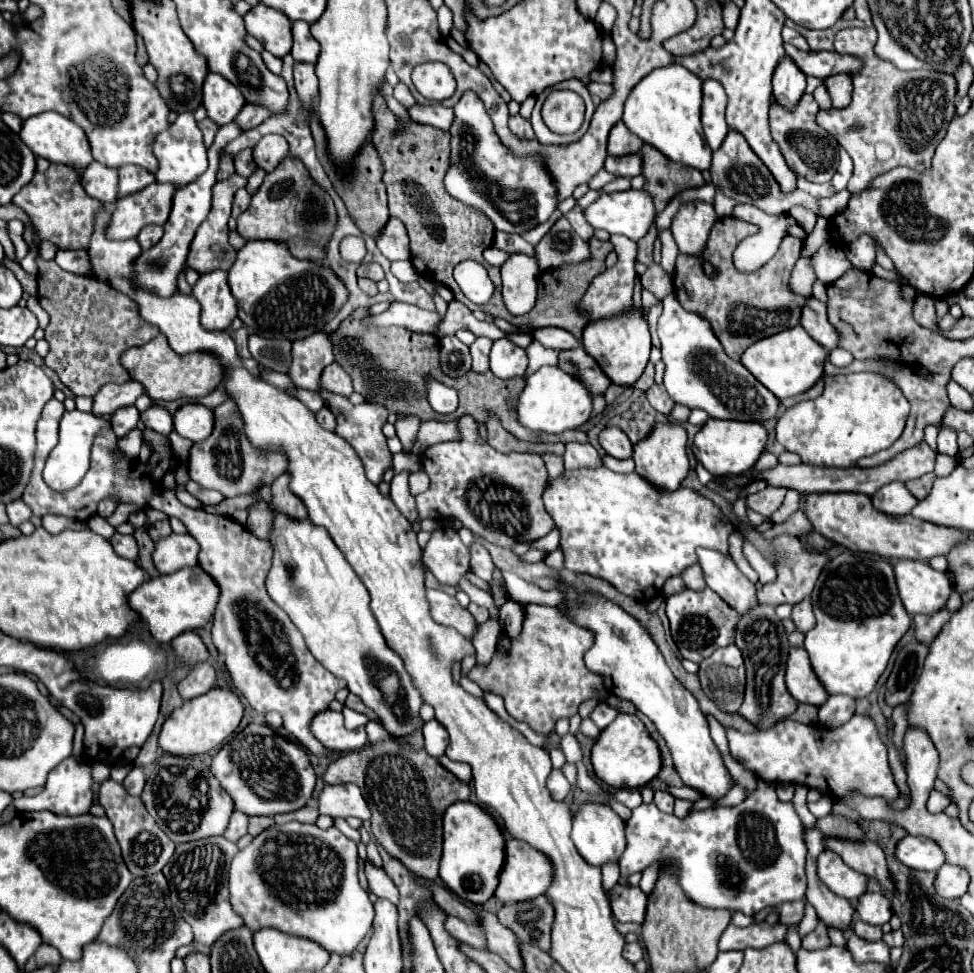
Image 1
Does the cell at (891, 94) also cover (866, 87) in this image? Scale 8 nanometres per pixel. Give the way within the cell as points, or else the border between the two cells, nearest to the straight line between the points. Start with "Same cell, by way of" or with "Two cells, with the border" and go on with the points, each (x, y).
Same cell, by way of (880, 83)

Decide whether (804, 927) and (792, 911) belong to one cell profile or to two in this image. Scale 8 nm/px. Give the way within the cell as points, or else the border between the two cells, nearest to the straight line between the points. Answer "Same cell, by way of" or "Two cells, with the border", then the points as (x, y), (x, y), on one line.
Two cells, with the border (796, 927), (802, 921), (802, 918), (804, 918), (805, 903)

